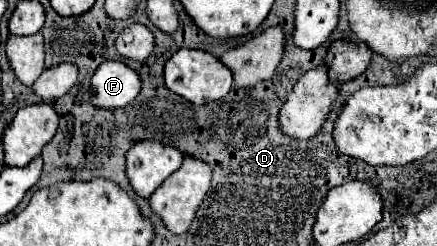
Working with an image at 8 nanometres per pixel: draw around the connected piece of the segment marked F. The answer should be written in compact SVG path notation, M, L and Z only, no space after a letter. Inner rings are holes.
M105 61L91 77L91 103L117 109L131 103L141 89L139 75L119 61Z

